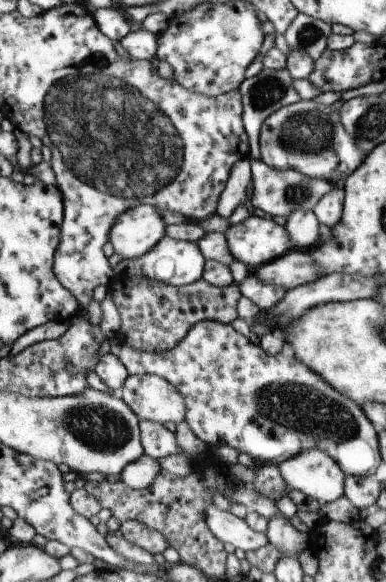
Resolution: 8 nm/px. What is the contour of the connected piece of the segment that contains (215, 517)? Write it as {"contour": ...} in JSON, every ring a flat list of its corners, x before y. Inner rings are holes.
{"contour":[[212,504,209,506,207,511,207,522,209,528,223,543,228,542,235,548,242,549,244,552,256,552,264,548,269,540,265,533,254,532,250,526,248,526,245,519,238,518,234,513,226,512,226,510,220,510,216,505]]}

